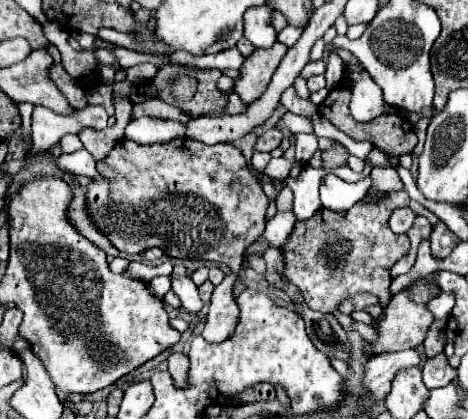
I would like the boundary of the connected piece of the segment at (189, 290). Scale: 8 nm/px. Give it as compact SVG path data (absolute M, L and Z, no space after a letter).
M173 277L173 291L183 303L183 309L189 313L199 313L203 309L203 301L199 299L197 287L191 279L187 277Z

